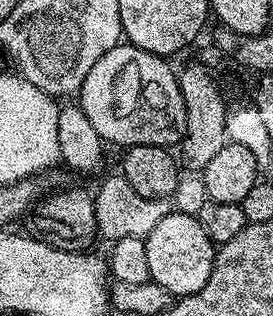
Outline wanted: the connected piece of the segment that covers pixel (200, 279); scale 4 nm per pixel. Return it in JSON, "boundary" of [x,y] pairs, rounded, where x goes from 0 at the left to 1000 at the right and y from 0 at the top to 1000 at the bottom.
{"boundary":[[[623,665],[619,677],[597,687],[597,699],[582,699],[582,712],[568,712],[568,725],[553,725],[553,737],[531,747],[527,763],[549,886],[597,905],[634,940],[729,927],[729,915],[744,915],[744,902],[758,902],[780,848],[788,772],[773,763],[773,750],[758,750],[758,725],[744,725],[718,677],[692,671],[689,680],[678,668]]]}

